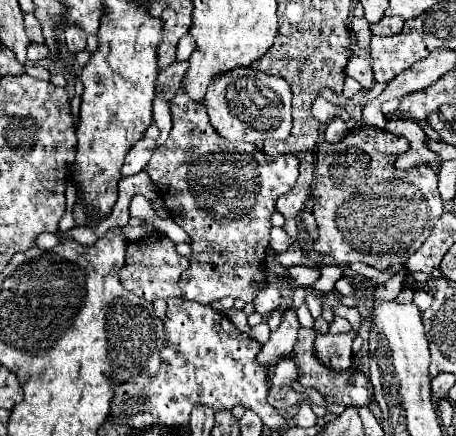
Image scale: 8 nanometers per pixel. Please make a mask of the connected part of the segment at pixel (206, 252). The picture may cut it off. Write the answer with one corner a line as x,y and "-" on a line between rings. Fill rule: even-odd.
184,87
178,89
176,97
170,103
172,107
172,131
168,141
158,147
146,165
146,173
156,183
158,193
170,211
170,217
192,237
192,259
190,269
182,275
182,293
184,299
198,303
212,303
224,297
242,297
246,303
256,297
258,291
250,289
252,281
264,281
264,257
270,241
270,215
276,211
274,203
280,195
288,193
300,169
300,159
294,153
276,153
268,155
258,149
254,143
238,141
232,143
220,137
212,127
204,103
186,97

